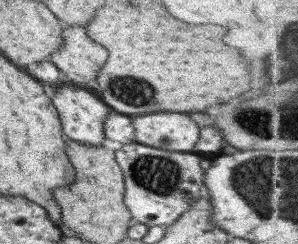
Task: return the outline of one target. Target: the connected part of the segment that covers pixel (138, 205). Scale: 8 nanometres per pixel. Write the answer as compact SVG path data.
M134 142L125 144L116 151L115 159L125 180L124 202L135 223L149 227L168 227L178 220L195 200L209 194L205 182L202 181L204 170L200 167L200 154L170 152Z

